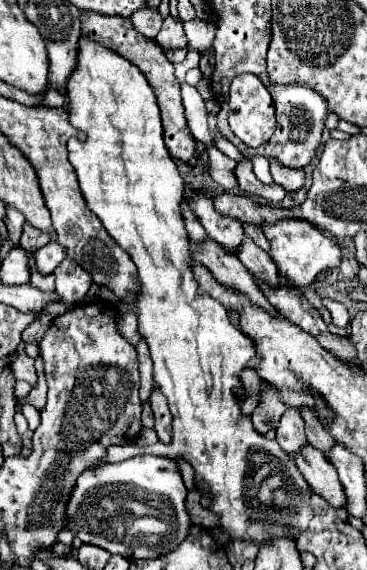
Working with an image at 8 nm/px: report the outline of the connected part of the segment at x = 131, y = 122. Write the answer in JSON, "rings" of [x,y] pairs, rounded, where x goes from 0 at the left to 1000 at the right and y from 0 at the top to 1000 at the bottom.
{"rings":[[[221,63],[221,74],[210,77],[215,88],[210,88],[210,123],[199,123],[199,130],[188,133],[188,147],[183,147],[183,196],[188,196],[188,214],[193,221],[204,221],[204,228],[215,228],[232,242],[215,246],[210,239],[193,242],[183,249],[183,260],[188,260],[188,284],[199,288],[204,302],[210,302],[210,312],[215,312],[215,326],[221,326],[221,337],[226,337],[226,347],[243,361],[243,368],[275,386],[275,393],[286,396],[292,411],[357,449],[357,456],[368,460],[373,467],[373,484],[384,491],[384,512],[373,516],[373,526],[362,533],[330,533],[324,544],[330,547],[362,547],[373,558],[379,558],[379,582],[384,589],[401,596],[406,604],[406,614],[411,614],[411,632],[417,632],[417,663],[422,670],[433,674],[444,695],[455,698],[460,705],[460,716],[466,716],[466,726],[471,726],[471,772],[466,779],[417,779],[417,782],[373,782],[373,779],[346,779],[346,782],[302,782],[297,786],[297,796],[292,796],[292,807],[297,811],[330,811],[330,807],[346,807],[357,800],[373,800],[373,796],[428,796],[428,800],[499,800],[526,821],[531,821],[531,832],[537,832],[537,846],[548,853],[548,860],[575,870],[575,895],[591,898],[602,905],[602,926],[613,930],[613,937],[629,944],[629,947],[695,947],[706,954],[717,951],[733,951],[744,944],[760,944],[760,940],[809,940],[820,930],[837,930],[847,909],[853,909],[853,898],[847,898],[847,888],[842,888],[842,874],[847,874],[847,856],[842,849],[826,842],[826,835],[815,832],[798,804],[787,796],[777,796],[760,779],[749,772],[728,772],[722,765],[700,761],[689,744],[684,744],[684,733],[668,733],[657,726],[657,709],[651,702],[640,698],[635,691],[635,681],[657,677],[657,667],[651,667],[651,656],[657,649],[668,646],[673,632],[695,628],[695,607],[689,600],[657,582],[646,579],[629,565],[624,565],[624,554],[619,554],[619,544],[608,540],[602,530],[569,523],[564,516],[537,516],[537,491],[526,488],[526,477],[520,477],[520,449],[515,449],[515,414],[510,414],[510,404],[504,404],[504,393],[499,393],[499,382],[493,382],[493,347],[499,347],[499,312],[477,291],[477,284],[466,281],[455,260],[450,260],[450,249],[444,249],[444,225],[439,225],[439,207],[433,207],[433,186],[422,179],[422,165],[411,158],[411,151],[401,147],[395,133],[362,116],[351,112],[341,102],[330,102],[324,95],[313,95],[308,88],[243,70],[243,67],[226,67]]]}

